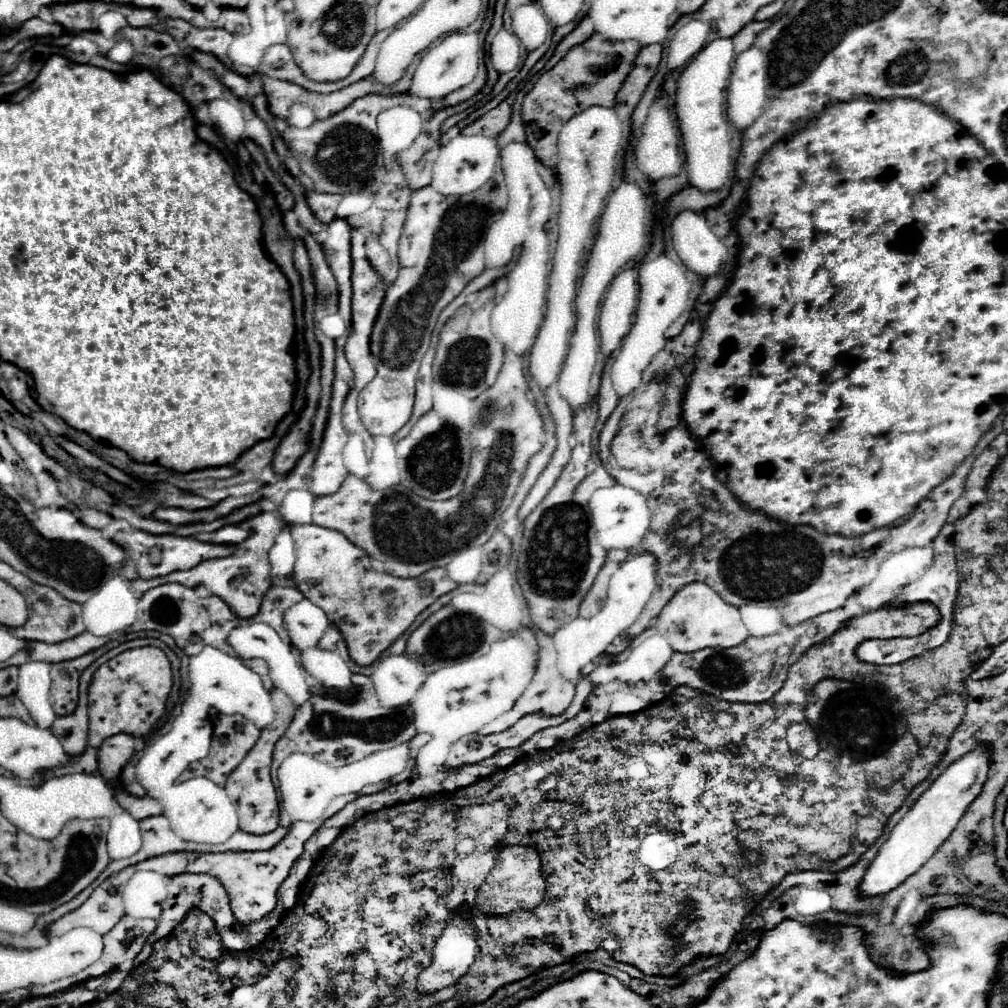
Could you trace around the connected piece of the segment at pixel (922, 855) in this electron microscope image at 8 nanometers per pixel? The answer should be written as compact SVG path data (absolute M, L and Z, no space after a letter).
M976 749L976 753L968 753L968 757L960 757L954 761L932 785L930 789L912 805L912 809L904 815L904 819L892 829L888 841L880 847L878 855L868 865L858 893L860 897L876 897L894 891L902 885L910 875L914 875L932 855L934 851L950 837L952 829L958 825L964 809L976 799L988 775L988 753L984 749Z

